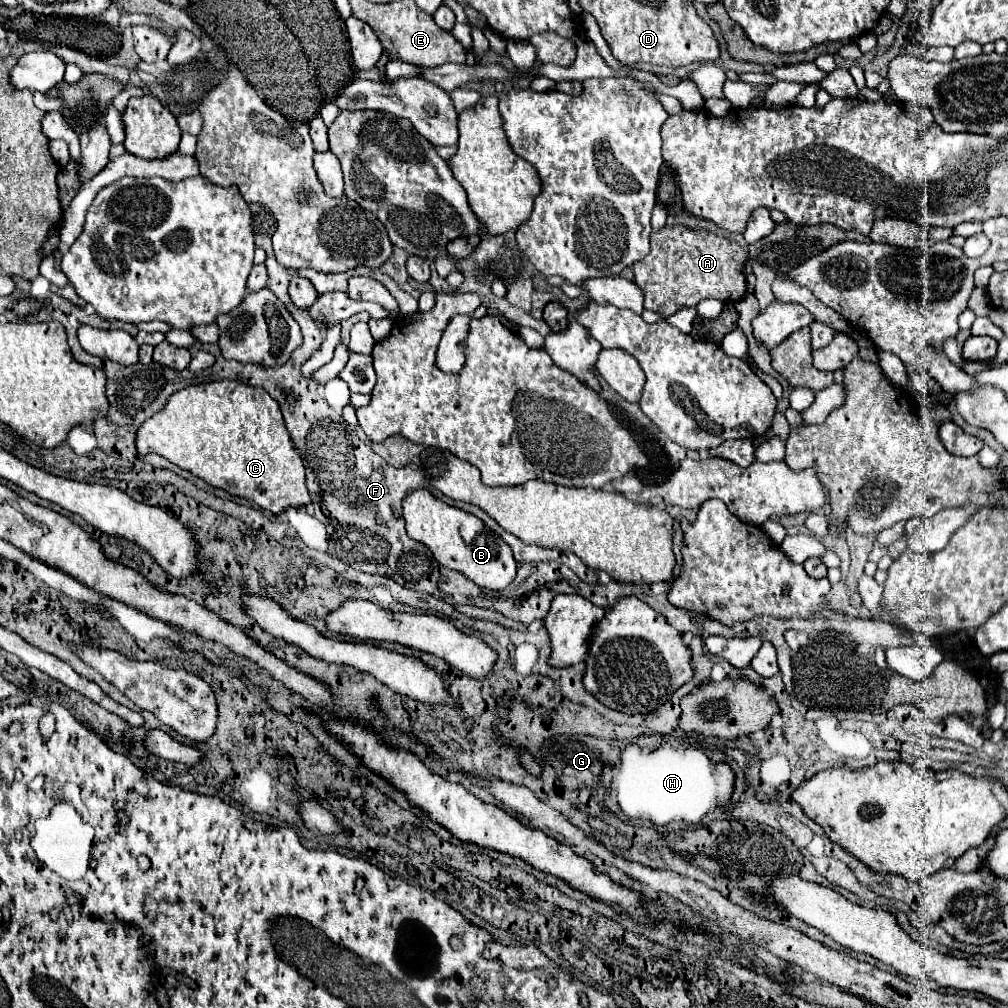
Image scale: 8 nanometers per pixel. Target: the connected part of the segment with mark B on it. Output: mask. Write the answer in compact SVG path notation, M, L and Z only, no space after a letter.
M416 488L402 500L402 516L408 536L426 544L442 566L458 570L478 586L490 590L504 590L514 580L516 560L510 546L474 514L444 504L426 488Z

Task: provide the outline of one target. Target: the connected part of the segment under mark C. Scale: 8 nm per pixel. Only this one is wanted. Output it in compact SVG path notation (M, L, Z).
M222 380L200 386L192 384L172 394L168 404L140 426L136 434L136 450L138 454L156 452L204 482L222 488L232 496L256 502L272 514L280 514L290 506L302 508L312 502L306 488L306 468L300 460L300 452L296 452L296 446L292 444L292 436L286 430L278 402L262 388L246 386L242 382Z

